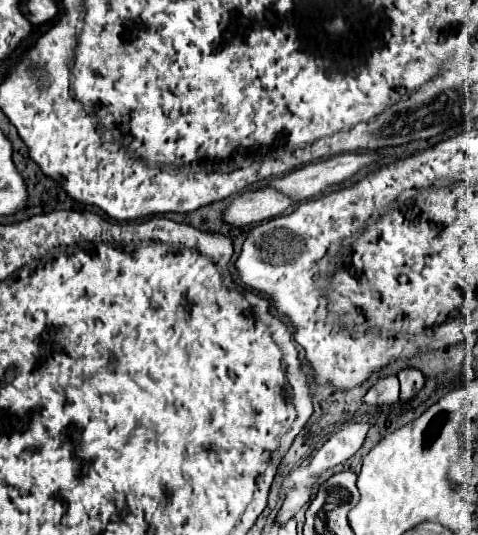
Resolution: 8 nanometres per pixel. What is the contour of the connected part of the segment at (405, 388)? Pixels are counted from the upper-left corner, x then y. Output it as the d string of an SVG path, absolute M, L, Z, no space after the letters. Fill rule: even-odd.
M402 369L398 373L400 381L400 401L408 403L416 397L416 393L424 387L424 375L418 369Z

